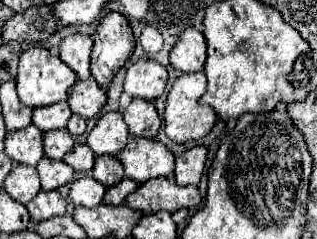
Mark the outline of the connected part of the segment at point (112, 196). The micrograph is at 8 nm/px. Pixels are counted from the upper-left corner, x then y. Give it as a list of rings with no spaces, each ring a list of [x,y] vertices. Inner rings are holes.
[[[124,178],[120,184],[110,186],[110,188],[106,190],[106,194],[104,194],[104,202],[106,202],[106,204],[114,204],[114,206],[118,206],[118,204],[122,204],[122,202],[126,200],[126,196],[128,196],[130,192],[134,192],[136,188],[138,188],[138,184],[136,184],[134,180]]]

